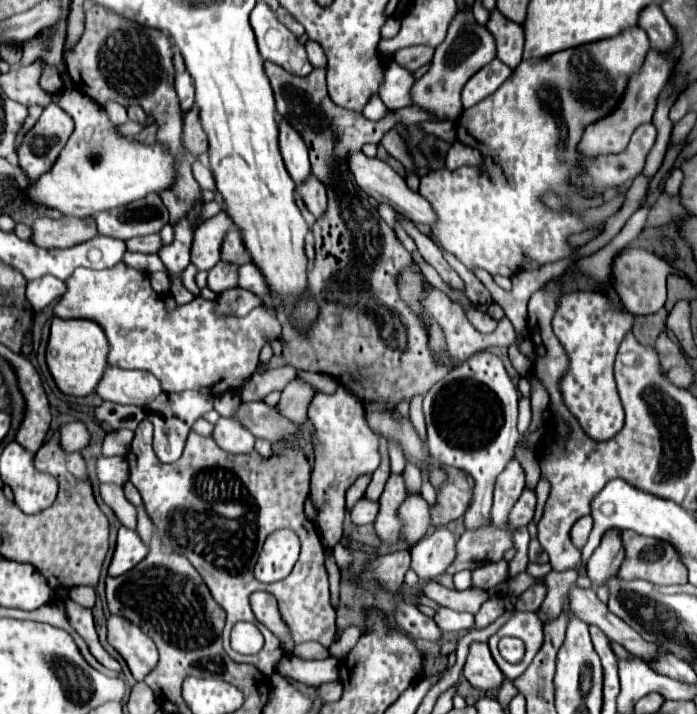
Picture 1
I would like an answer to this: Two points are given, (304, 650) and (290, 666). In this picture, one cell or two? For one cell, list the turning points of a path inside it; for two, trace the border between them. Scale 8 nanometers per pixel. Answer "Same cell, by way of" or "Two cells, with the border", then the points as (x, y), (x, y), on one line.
Two cells, with the border (293, 652), (296, 656), (302, 657), (306, 660), (328, 659), (330, 655)

